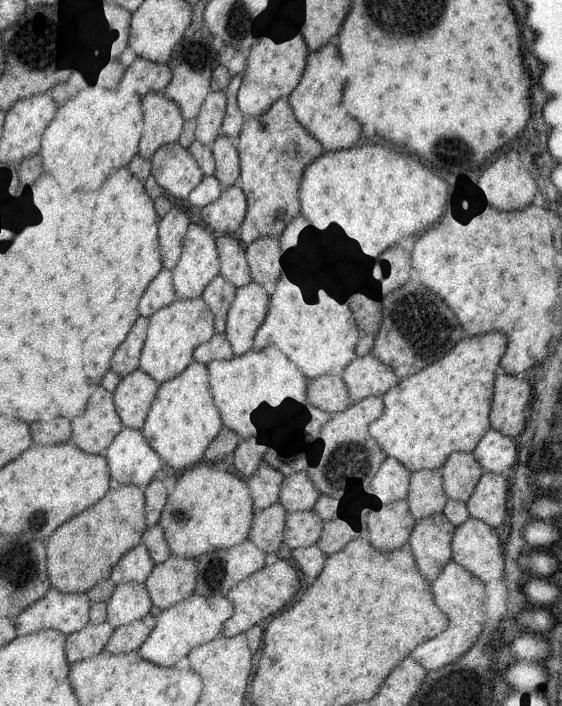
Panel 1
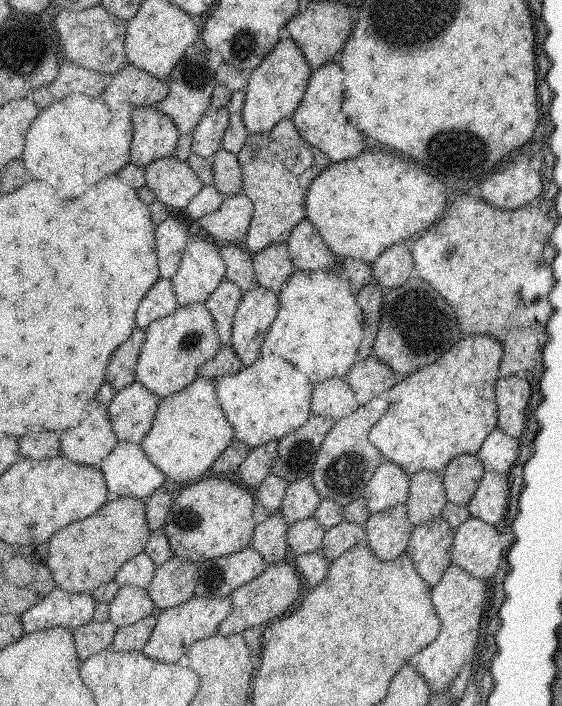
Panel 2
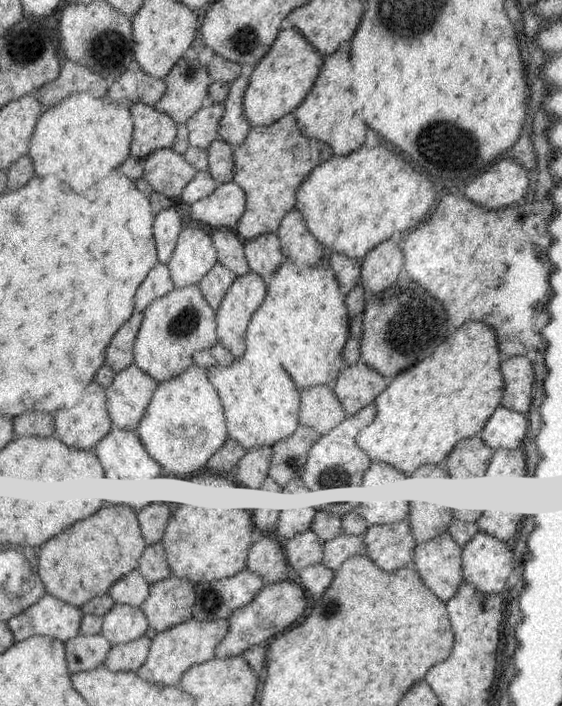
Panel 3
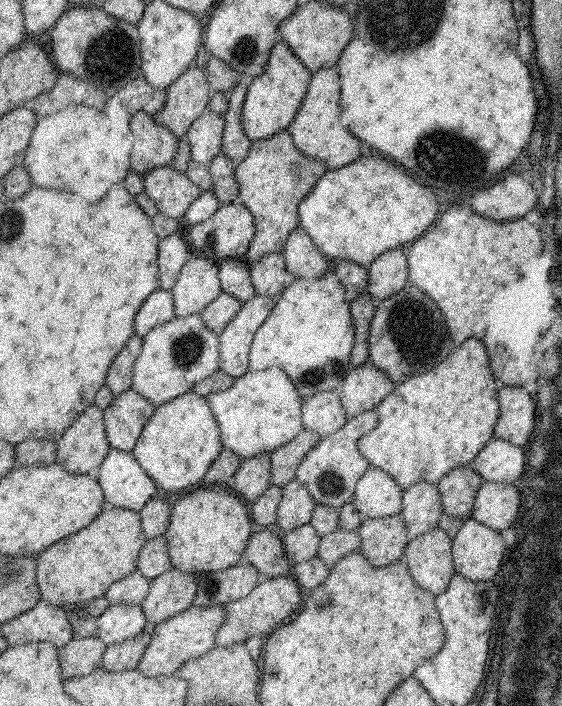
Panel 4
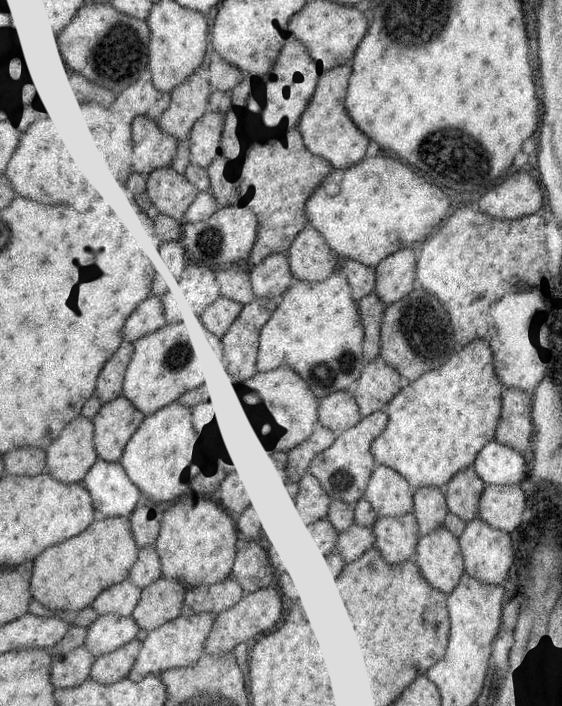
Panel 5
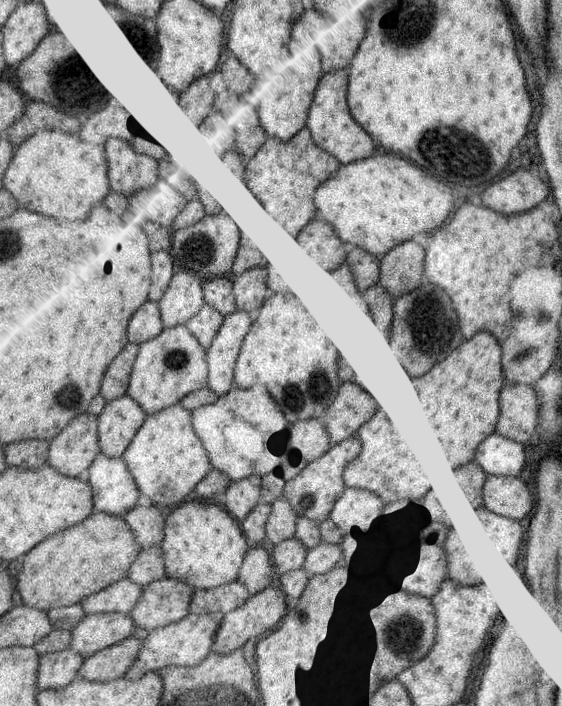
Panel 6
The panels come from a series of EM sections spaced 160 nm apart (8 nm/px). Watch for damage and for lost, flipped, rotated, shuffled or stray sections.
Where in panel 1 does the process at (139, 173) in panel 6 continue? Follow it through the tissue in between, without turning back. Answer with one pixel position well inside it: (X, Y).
(162, 121)

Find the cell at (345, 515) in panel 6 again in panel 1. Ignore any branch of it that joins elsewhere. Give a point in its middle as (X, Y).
(390, 484)

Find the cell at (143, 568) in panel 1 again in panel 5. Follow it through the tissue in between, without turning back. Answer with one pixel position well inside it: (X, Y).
(121, 599)

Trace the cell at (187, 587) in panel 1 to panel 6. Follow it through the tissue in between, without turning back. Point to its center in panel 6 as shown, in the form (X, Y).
(167, 600)

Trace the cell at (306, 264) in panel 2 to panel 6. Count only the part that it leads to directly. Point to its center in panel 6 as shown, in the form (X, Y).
(318, 250)

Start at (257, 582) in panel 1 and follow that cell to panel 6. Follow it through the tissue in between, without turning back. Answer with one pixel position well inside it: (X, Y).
(260, 613)

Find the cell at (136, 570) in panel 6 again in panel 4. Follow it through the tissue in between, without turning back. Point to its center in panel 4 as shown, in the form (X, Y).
(154, 560)

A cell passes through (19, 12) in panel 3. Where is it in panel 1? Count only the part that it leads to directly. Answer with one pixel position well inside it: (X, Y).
(6, 0)

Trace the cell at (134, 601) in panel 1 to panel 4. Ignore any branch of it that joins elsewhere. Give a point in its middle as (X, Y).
(120, 623)

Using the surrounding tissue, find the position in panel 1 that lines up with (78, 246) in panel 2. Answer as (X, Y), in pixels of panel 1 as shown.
(91, 247)

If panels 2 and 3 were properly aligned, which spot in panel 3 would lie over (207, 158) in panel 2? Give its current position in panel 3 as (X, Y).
(205, 144)

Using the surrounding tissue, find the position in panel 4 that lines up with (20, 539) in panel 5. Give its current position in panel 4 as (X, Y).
(27, 536)

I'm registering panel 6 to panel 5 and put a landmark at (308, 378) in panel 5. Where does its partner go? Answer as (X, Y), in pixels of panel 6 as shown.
(284, 395)

